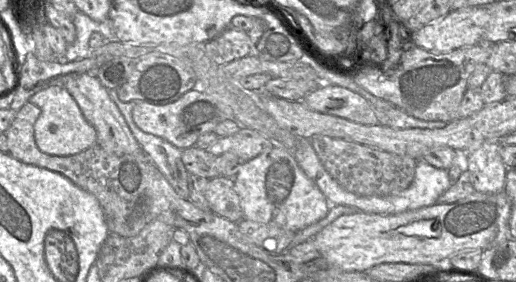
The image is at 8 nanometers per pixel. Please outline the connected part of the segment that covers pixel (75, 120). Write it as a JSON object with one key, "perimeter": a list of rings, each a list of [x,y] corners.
{"perimeter":[[[64,86],[42,89],[28,101],[41,110],[34,125],[34,138],[37,147],[43,153],[54,156],[75,155],[96,144],[95,128],[85,119],[78,104]]]}

